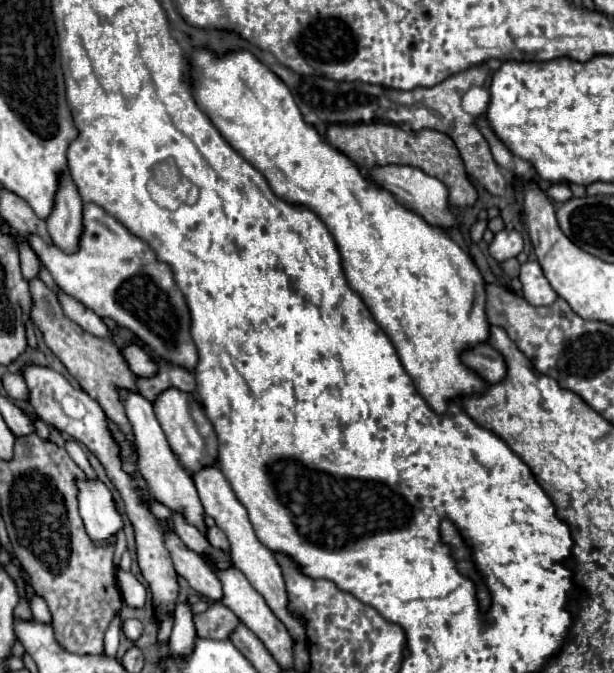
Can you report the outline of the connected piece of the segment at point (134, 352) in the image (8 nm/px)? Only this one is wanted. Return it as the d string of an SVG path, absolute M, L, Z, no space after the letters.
M129 345L121 351L121 355L125 357L129 369L139 375L139 377L151 377L157 373L157 363L137 345Z

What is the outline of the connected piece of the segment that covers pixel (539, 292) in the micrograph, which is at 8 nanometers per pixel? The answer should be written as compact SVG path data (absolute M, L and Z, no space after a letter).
M537 261L523 263L519 279L523 283L523 297L531 305L551 305L557 299L557 293L549 285L549 281L543 275L543 269Z

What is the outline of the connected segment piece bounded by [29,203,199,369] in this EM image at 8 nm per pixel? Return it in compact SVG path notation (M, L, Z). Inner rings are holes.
M87 203L83 207L83 225L85 231L79 241L79 251L73 255L63 253L55 245L47 245L39 235L29 237L33 251L51 271L55 283L99 317L113 319L117 325L131 329L151 345L159 357L167 357L185 369L195 369L199 357L191 339L189 309L173 281L169 265L159 263L145 241L131 235L99 205Z

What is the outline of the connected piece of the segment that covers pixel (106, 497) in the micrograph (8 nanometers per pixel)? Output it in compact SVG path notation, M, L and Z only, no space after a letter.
M93 477L75 479L77 499L79 499L79 515L85 523L87 535L95 545L111 545L111 537L115 537L123 527L123 517L115 507L113 493L109 487Z

